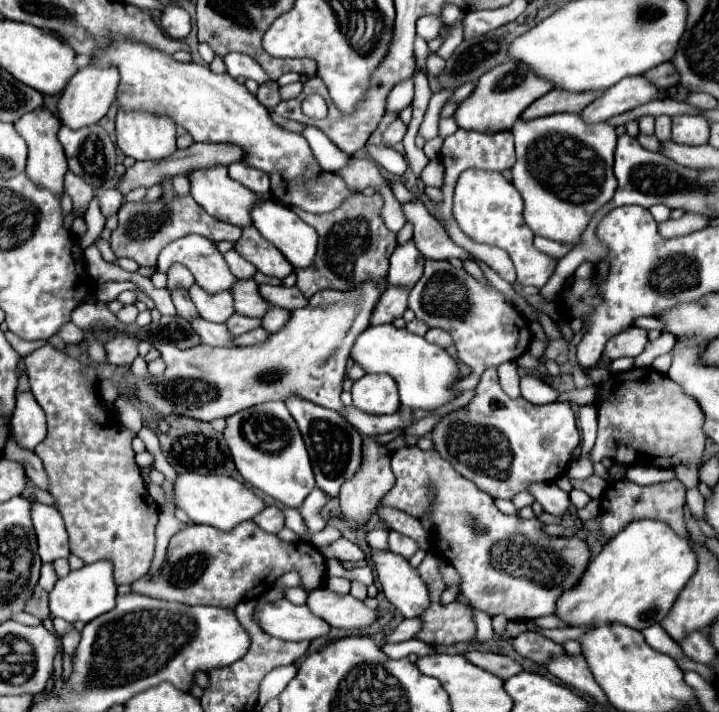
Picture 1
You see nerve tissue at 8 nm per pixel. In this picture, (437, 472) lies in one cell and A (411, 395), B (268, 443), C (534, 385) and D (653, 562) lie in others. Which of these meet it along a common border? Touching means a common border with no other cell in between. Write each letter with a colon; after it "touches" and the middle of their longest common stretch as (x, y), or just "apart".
A: apart
B: apart
C: apart
D: touches (572, 588)

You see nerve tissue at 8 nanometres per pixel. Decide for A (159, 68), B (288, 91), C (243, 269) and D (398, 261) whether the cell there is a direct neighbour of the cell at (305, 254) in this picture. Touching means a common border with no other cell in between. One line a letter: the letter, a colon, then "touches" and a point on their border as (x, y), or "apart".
A: touches (281, 203)
B: apart
C: apart
D: apart

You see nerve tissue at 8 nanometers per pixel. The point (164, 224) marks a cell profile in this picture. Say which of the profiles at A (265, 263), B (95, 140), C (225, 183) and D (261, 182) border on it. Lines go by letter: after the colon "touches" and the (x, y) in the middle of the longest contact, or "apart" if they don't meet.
A: touches (240, 236)
B: apart
C: touches (213, 215)
D: apart

